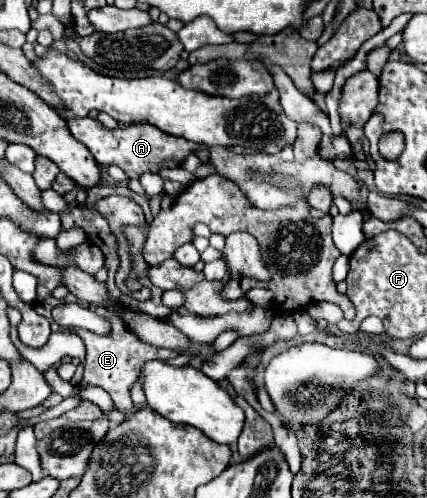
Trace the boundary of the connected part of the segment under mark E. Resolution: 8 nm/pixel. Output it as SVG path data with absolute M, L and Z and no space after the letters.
M84 302L82 306L98 312L100 316L104 316L110 324L112 324L112 334L110 336L98 336L90 330L82 330L82 328L62 328L58 326L52 318L50 318L50 328L52 332L58 330L58 332L74 332L78 334L84 344L86 344L86 362L84 362L84 384L96 384L100 388L104 388L110 398L114 400L114 404L120 408L120 410L132 410L134 404L132 404L132 398L130 398L130 386L136 382L136 378L140 376L142 372L142 366L148 362L148 360L156 360L156 358L172 358L178 354L178 350L168 350L168 348L156 348L156 346L150 346L146 342L142 342L136 334L132 334L124 320L120 318L118 312L112 312L110 308L104 308L104 306L96 306L96 304L90 304L90 302Z

